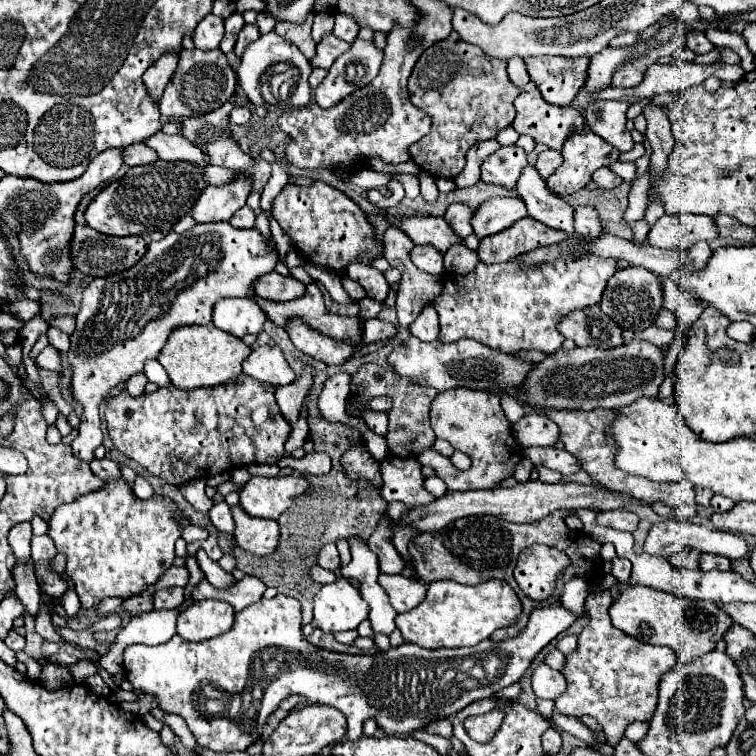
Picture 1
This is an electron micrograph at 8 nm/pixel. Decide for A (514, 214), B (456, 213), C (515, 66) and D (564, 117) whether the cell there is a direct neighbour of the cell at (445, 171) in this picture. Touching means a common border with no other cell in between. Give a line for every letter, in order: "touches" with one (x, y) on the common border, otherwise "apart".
A: apart
B: apart
C: touches (510, 78)
D: touches (514, 106)

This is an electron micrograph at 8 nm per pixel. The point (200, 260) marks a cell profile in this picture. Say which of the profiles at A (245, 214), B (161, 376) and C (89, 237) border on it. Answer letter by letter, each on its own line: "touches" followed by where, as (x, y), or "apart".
A: touches (239, 228)
B: touches (146, 361)
C: touches (126, 269)

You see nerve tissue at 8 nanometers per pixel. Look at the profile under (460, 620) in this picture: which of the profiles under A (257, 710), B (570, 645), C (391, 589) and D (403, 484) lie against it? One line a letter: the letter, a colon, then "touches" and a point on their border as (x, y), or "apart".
A: touches (445, 647)
B: apart
C: touches (419, 604)
D: apart

